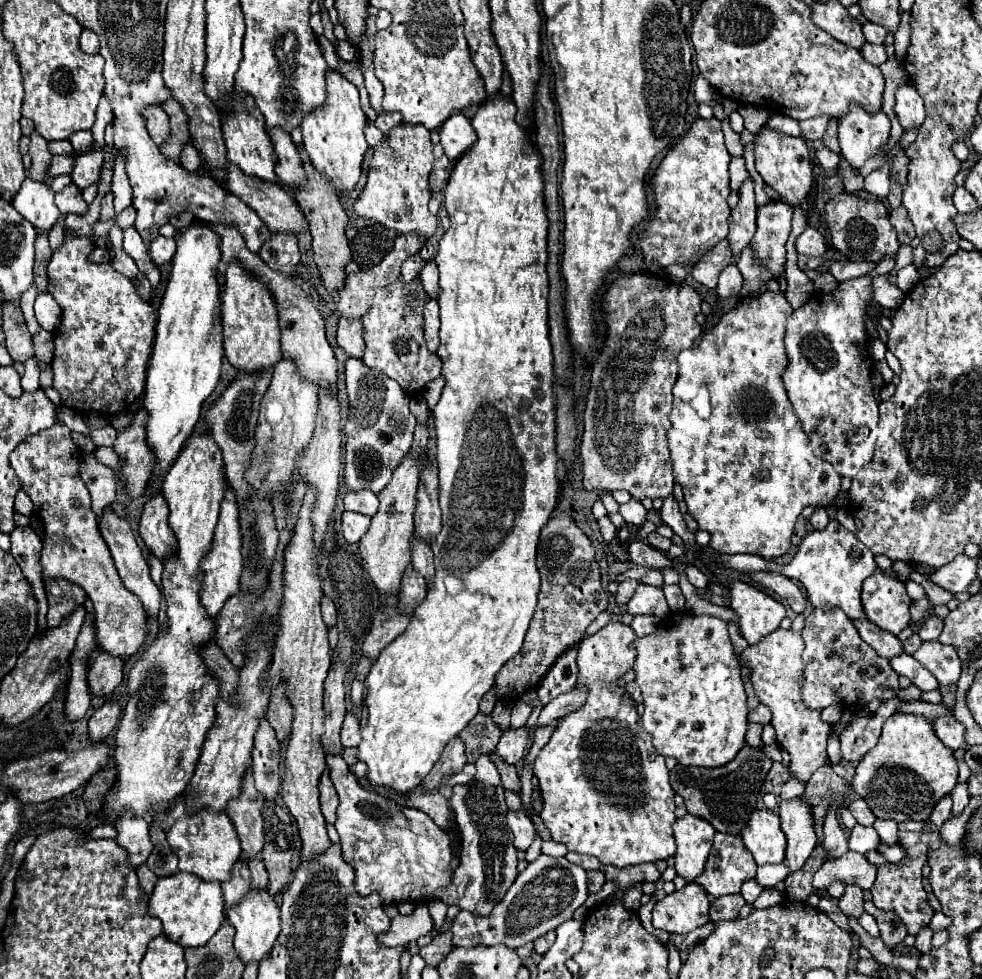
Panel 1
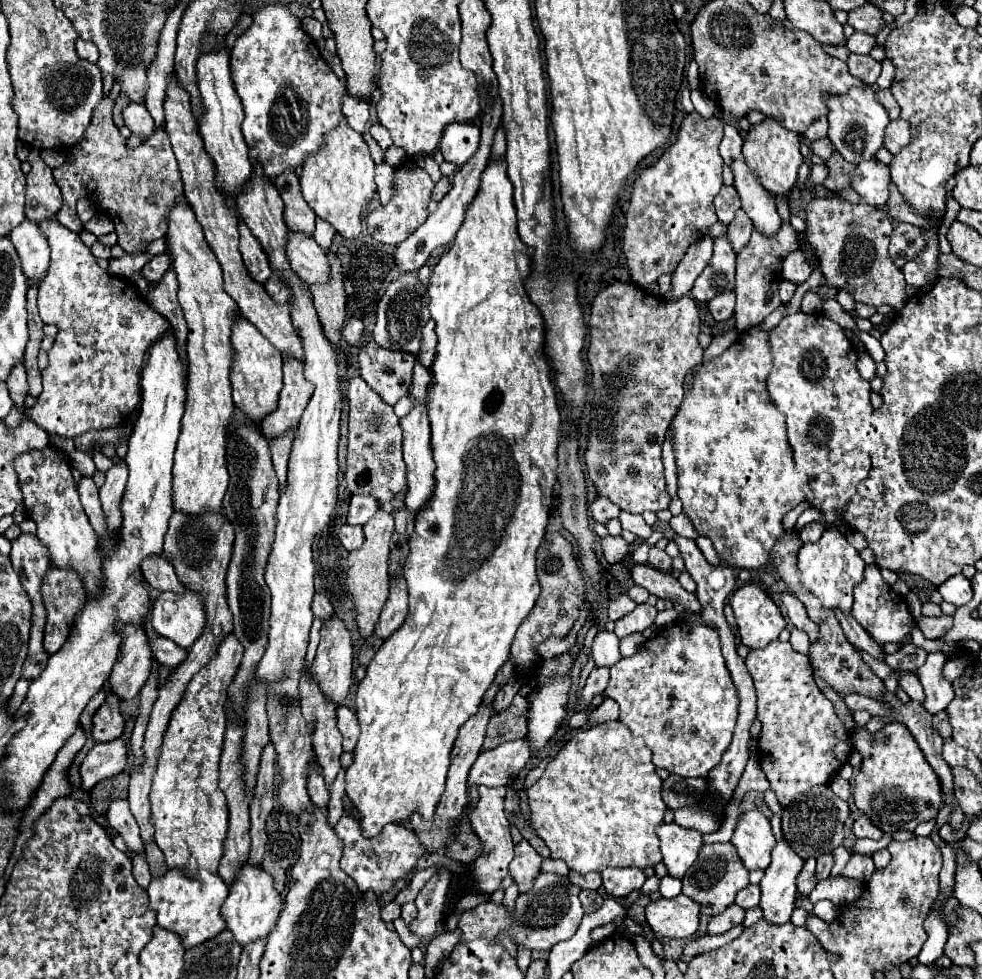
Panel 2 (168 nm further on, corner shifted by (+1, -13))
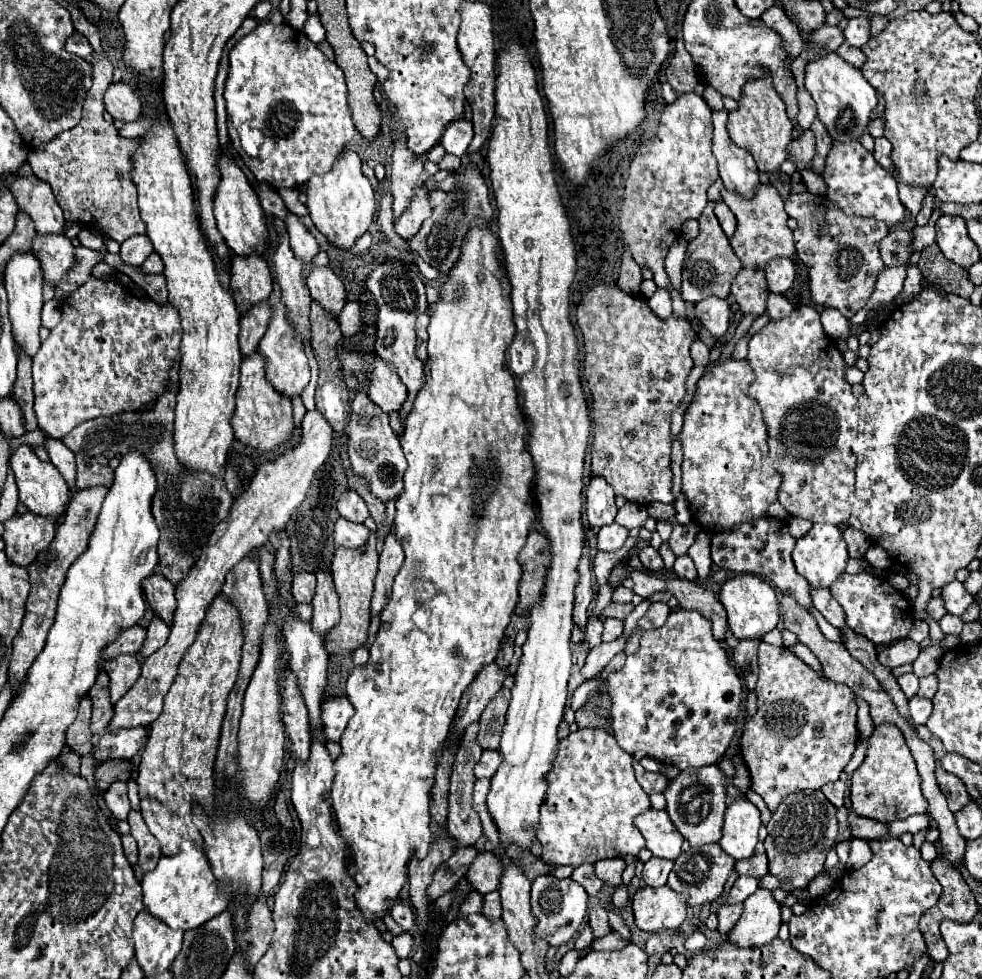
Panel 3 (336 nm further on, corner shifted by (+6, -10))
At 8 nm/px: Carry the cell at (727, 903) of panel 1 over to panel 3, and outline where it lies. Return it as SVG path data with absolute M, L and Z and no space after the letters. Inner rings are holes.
M724 904L718 910L718 922L720 922L718 924L718 932L720 934L728 934L734 928L734 924L740 920L742 910L744 910L742 904Z

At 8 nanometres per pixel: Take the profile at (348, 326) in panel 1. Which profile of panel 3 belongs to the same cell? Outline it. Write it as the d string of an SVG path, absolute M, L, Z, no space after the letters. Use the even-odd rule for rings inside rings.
M346 302L338 316L338 324L344 336L352 336L360 330L360 306L358 302Z

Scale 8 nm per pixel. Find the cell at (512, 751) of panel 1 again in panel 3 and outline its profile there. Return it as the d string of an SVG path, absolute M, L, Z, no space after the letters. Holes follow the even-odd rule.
M484 750L480 762L474 766L476 778L492 778L502 764L502 754L498 750Z

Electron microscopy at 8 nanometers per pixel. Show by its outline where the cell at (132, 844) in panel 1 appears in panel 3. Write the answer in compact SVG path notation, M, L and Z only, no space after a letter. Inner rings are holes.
M114 782L104 794L104 802L116 820L126 820L130 812L130 802L126 796L126 782Z

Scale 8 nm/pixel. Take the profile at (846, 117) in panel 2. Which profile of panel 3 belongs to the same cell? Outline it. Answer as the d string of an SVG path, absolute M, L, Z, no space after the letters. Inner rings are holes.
M830 52L828 56L822 56L822 58L808 64L808 68L806 68L806 90L812 94L812 98L818 106L818 118L826 126L826 130L834 142L860 140L860 136L866 132L866 128L872 120L870 116L874 114L874 110L878 106L876 90L862 76L862 72L854 70L854 66L844 62L834 52Z

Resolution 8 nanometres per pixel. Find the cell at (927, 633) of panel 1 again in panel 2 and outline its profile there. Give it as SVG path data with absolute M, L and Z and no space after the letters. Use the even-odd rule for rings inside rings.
M921 615L921 619L917 621L917 627L921 629L921 633L927 639L939 639L943 637L953 625L953 617L949 615L939 615L939 617L925 617Z

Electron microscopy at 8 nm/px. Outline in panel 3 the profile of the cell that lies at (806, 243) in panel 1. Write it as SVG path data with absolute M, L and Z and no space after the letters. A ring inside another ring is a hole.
M774 258L766 266L766 280L768 280L768 290L784 294L792 282L794 282L794 264L790 258Z

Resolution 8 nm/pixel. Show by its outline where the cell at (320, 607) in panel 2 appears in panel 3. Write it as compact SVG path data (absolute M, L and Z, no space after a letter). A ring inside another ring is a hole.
M298 572L292 580L292 594L296 602L312 602L316 588L316 576L310 572Z

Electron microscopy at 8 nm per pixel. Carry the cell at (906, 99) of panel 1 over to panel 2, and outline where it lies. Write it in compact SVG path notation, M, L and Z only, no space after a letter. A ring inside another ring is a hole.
M895 119L887 125L885 129L885 149L891 153L891 155L897 155L905 145L909 145L911 141L911 131L909 131L909 123L903 121L903 119Z

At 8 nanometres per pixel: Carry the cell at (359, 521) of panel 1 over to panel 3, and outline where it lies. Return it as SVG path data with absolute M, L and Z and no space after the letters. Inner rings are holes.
M346 518L336 520L336 528L334 528L336 546L358 548L358 546L366 544L368 536L370 536L370 530L364 524L354 524L354 522L346 520Z

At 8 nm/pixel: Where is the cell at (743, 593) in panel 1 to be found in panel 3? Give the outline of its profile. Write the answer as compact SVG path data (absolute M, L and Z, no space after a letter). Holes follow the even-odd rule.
M736 574L736 576L728 578L720 590L720 602L724 604L724 608L728 612L730 630L740 640L742 638L760 640L764 634L774 630L780 620L778 598L776 598L774 588L766 580L762 580L754 574Z

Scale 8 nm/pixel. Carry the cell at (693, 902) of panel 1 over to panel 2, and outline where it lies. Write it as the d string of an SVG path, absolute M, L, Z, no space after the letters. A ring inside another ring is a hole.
M683 893L673 899L657 899L645 907L647 923L655 937L693 937L699 927L699 905Z

